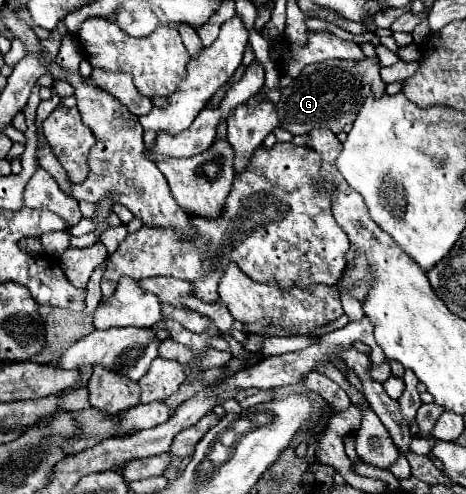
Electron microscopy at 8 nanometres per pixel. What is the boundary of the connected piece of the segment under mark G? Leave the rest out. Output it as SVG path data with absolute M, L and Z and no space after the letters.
M321 61L309 65L293 79L281 93L281 101L275 105L279 125L291 135L305 135L311 129L327 127L333 133L341 133L347 123L353 123L367 97L383 95L383 79L379 77L379 61Z

